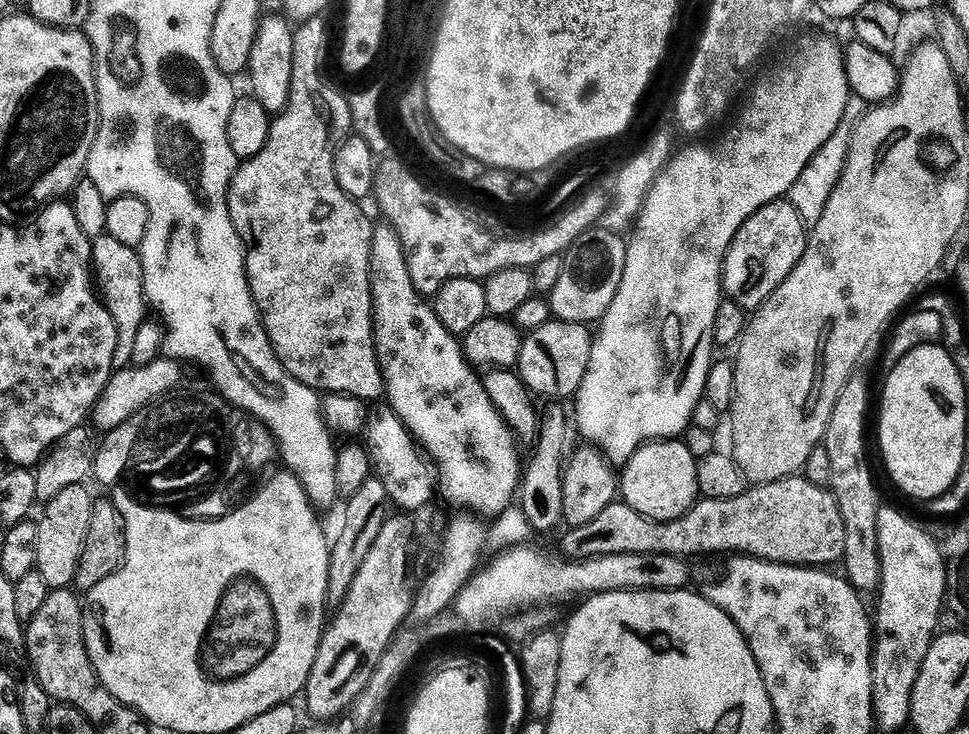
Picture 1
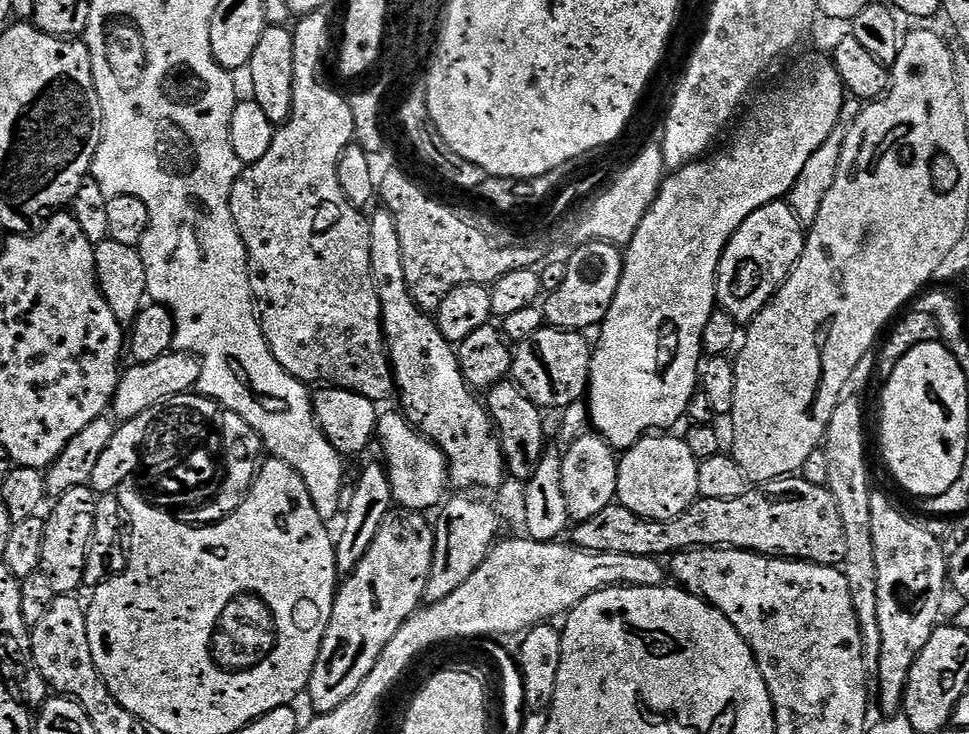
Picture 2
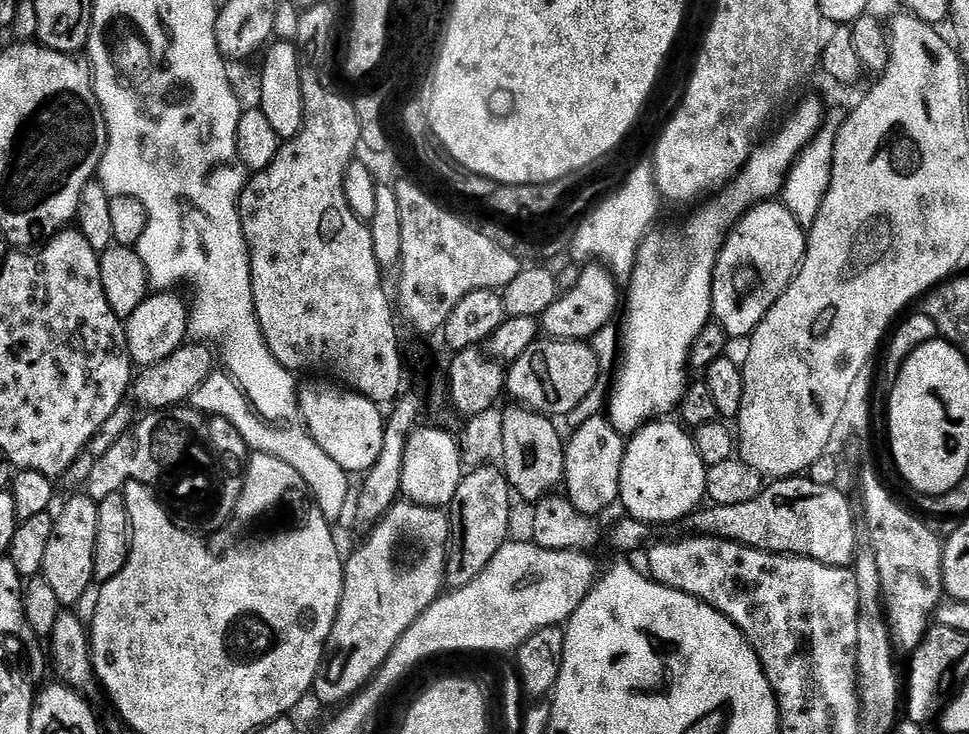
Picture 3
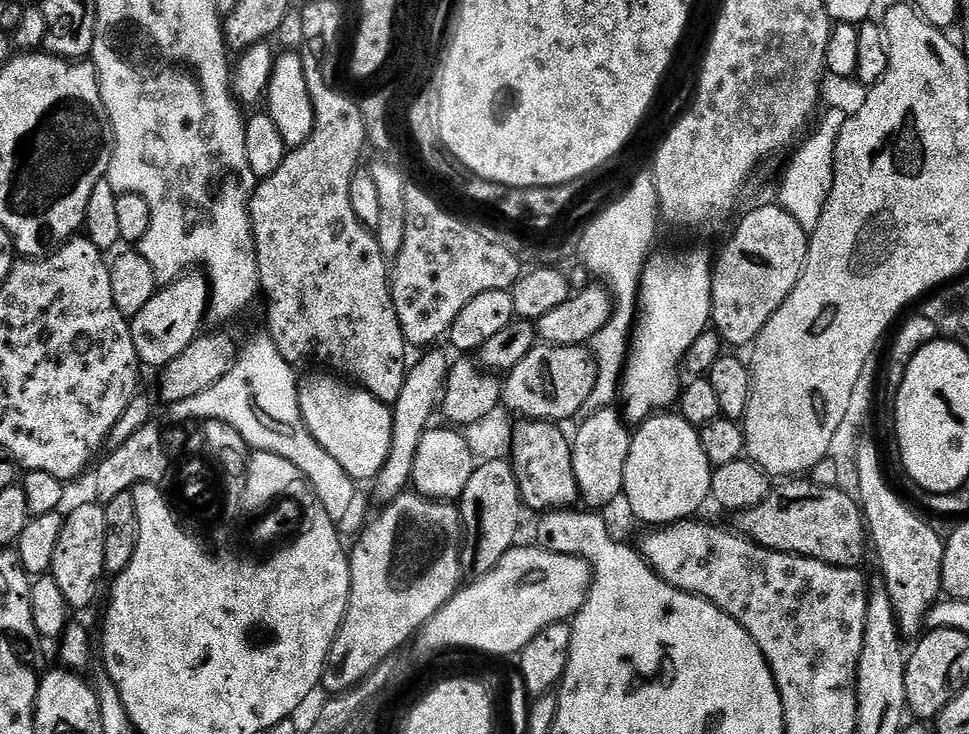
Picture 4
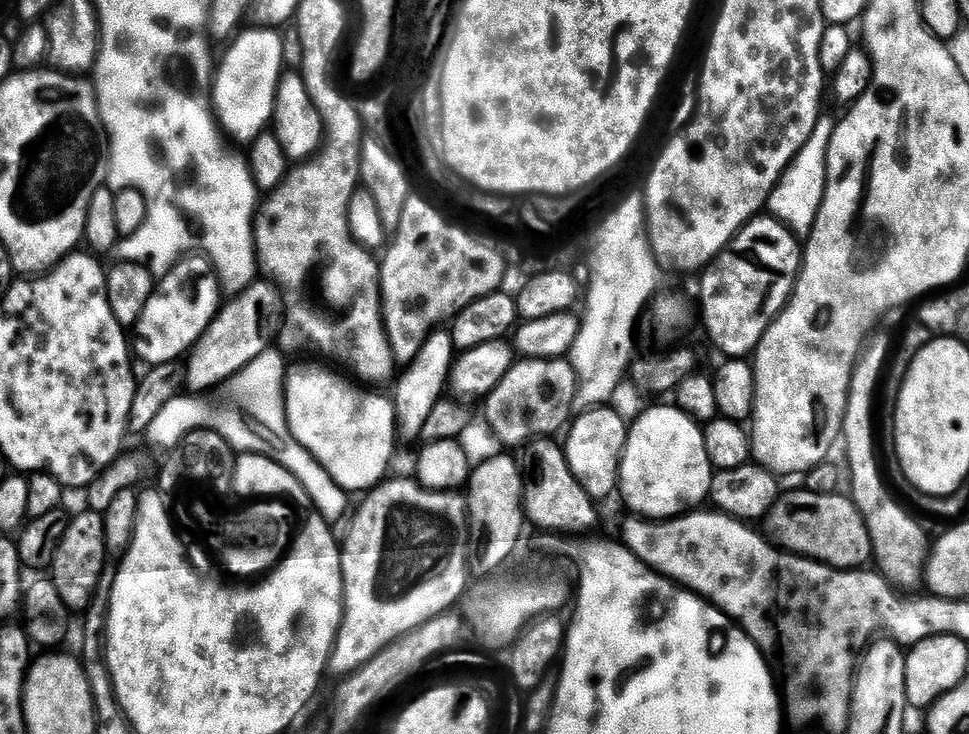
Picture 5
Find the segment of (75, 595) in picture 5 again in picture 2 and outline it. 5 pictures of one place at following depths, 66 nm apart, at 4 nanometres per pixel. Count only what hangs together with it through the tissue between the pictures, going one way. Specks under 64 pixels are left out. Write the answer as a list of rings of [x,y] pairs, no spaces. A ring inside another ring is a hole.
[[[91,487],[66,490],[55,501],[52,513],[44,520],[44,537],[42,538],[42,562],[40,571],[50,578],[50,586],[54,586],[57,594],[72,594],[84,583],[86,570],[86,554],[94,534],[94,510],[97,493]]]

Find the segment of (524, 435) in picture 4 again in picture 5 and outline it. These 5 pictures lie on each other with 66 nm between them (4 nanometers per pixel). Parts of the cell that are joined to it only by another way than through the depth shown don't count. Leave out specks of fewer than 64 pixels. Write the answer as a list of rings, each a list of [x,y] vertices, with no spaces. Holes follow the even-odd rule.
[[[552,438],[537,441],[536,474],[532,480],[529,479],[524,491],[525,517],[540,530],[582,534],[589,531],[588,528],[592,527],[598,518],[594,508],[596,504],[571,471],[565,449],[556,442]]]

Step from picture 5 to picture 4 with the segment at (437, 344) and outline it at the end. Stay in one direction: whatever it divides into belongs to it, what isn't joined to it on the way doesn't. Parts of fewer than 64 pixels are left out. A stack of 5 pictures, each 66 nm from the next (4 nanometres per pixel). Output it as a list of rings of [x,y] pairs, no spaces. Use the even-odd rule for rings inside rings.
[[[436,350],[427,351],[424,358],[411,365],[404,377],[398,402],[391,409],[392,437],[390,438],[390,448],[386,454],[384,465],[371,485],[371,488],[373,487],[372,496],[377,500],[377,505],[389,504],[391,500],[396,500],[409,491],[414,454],[418,448],[418,442],[433,423],[432,415],[435,412],[437,415],[438,403],[443,393],[443,383],[448,377],[450,360],[442,353],[432,351]]]

